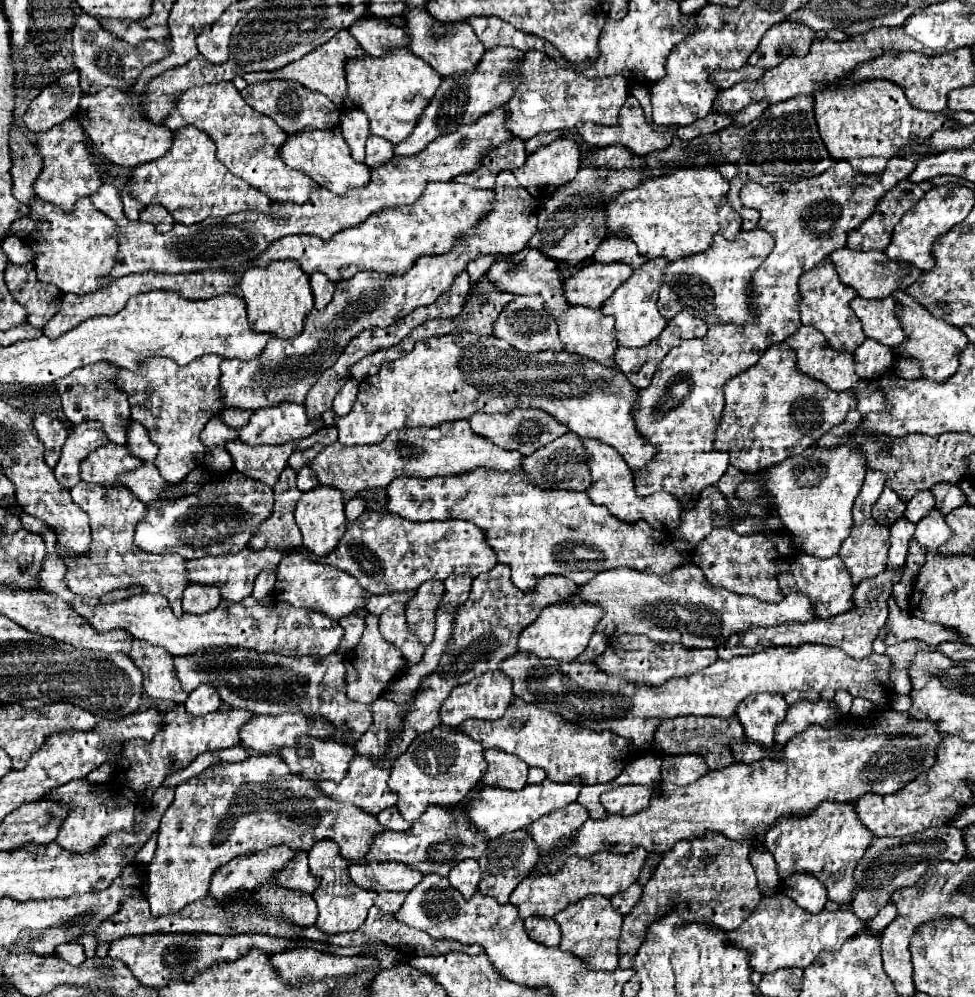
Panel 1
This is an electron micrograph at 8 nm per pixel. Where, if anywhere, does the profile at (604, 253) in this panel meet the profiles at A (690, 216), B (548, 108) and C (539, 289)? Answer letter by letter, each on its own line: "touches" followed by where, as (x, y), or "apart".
A: touches (633, 242)
B: apart
C: apart

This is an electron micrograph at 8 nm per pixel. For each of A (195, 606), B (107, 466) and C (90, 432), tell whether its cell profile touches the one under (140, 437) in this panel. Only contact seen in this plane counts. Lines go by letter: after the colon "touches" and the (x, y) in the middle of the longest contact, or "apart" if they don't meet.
A: apart
B: touches (132, 454)
C: apart

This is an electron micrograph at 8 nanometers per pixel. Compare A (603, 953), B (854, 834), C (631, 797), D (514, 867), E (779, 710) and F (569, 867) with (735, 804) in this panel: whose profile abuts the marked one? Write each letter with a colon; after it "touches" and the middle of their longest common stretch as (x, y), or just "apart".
A: apart
B: touches (803, 817)
C: touches (636, 812)
D: touches (533, 865)
E: touches (781, 759)
F: touches (591, 856)

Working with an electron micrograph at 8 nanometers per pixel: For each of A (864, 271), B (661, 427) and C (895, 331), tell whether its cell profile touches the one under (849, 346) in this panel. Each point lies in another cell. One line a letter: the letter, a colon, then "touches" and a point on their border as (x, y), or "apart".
A: touches (839, 277)
B: touches (798, 287)
C: touches (857, 316)

